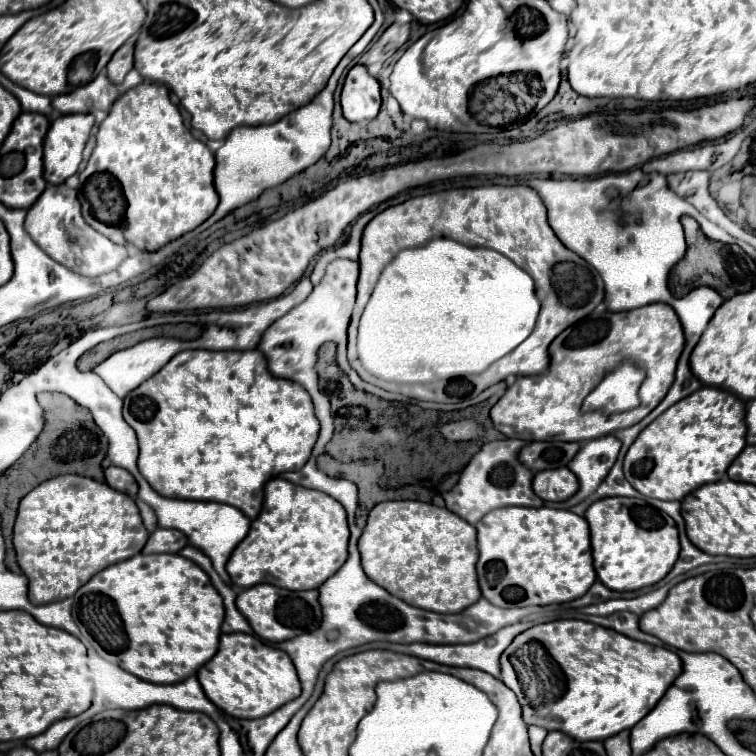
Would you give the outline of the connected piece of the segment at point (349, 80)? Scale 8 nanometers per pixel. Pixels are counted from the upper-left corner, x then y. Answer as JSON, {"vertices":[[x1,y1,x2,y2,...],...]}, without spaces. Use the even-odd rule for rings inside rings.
{"vertices":[[356,64,344,80,340,100,346,120,372,120,380,110,380,84,362,64]]}

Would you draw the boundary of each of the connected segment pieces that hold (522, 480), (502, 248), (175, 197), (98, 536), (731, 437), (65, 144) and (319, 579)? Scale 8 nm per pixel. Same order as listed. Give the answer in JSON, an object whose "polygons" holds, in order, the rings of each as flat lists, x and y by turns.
{"polygons":[[[510,438,484,444,482,450,462,470,462,476,460,476,458,484,450,492,444,492,442,494,442,498,446,500,446,508,474,526,484,514,488,514,494,508,502,508,502,506,534,506,534,508,538,508,538,506,542,506,544,502,532,490,532,476,534,474,526,466,522,466,520,460,518,460,518,452,520,452,520,448,524,444,526,444,524,440,510,440]],[[480,186,480,188,454,188,444,192,432,192,424,196,410,198,398,206,390,206,378,216,374,216,364,228,362,236,362,252,360,252,360,278,358,278,358,298,354,306,354,314,348,326,348,360,356,360,356,334,358,320,364,312,364,306,378,282,382,268,404,248,414,248,430,242,432,238,454,238,466,246,476,248,492,248,500,254,506,254,516,266,526,270,536,286,536,296,542,304,535,328,514,352,508,353,492,364,486,372,474,374,470,384,474,386,472,394,478,396,488,386,502,382,508,374,540,374,548,368,548,346,550,342,568,326,586,318,602,300,604,300,604,284,596,270,590,274,576,276,578,280,558,278,554,268,558,264,570,262,576,266,588,266,580,260,572,250,568,250,554,230,548,224,546,208,536,190,530,186]],[[142,82,142,84,138,84,138,86,134,86,134,88,126,90,126,92,122,92,122,94,116,98,116,102,112,104,108,116,102,120,102,124,100,124,100,128,98,128,98,134,96,134,96,148,94,148,90,160,88,160,88,166,84,168,84,172,80,172,80,182,86,180,86,176,91,176,97,172,108,172,113,175,118,182,122,184,122,190,124,190,124,196,126,196,128,206,126,206,126,214,124,214,122,224,118,224,118,228,110,228,108,238,114,240,114,242,118,242,118,244,134,244,134,246,138,246,140,250,154,252,154,250,158,250,160,246,168,244,170,240,182,236,184,232,194,230,198,224,202,224,202,222,216,210,216,206,218,206,218,194,216,194,216,188,214,188,214,164,216,164,216,162,214,162,214,154,208,150,208,146,202,144,200,140,192,138,192,134,184,128,182,116,180,116,178,108,176,108,176,106,170,102,170,98,168,98,168,88,162,86,162,84,154,84,154,82]],[[66,474,50,478,28,492,14,524,16,560,30,580,28,596,34,604,48,604,74,596,100,570,136,556,148,540,134,498,86,476]],[[702,386,648,424,624,458,624,478,648,498,682,500,694,488,726,478,726,468,746,446,744,402,718,388]],[[66,114,52,120,48,134,44,138,44,176,50,184,62,184,68,176,76,174,78,164,82,162,82,150,90,138,94,126,92,114]],[[284,478,266,484,266,498,260,516,252,522,248,536,232,552,226,570,240,588,274,584,290,590,310,590,322,586,348,558,350,530,346,510,332,496,306,490]]]}

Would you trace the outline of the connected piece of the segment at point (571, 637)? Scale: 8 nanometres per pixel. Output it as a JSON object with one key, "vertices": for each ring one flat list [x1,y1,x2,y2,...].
{"vertices":[[554,620,524,630,504,650,500,664,502,682,516,694,524,722,528,726,542,726,548,732,564,732,578,742,606,740,622,730,630,730,656,706,682,672,682,660,676,652,632,640,582,620]]}

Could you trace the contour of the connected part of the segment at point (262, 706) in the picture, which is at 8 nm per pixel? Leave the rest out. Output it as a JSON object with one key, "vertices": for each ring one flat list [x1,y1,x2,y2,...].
{"vertices":[[240,632,222,634,218,652,198,670,198,682,208,700,232,718,262,718,302,692,296,668,286,652,266,646,258,636]]}

